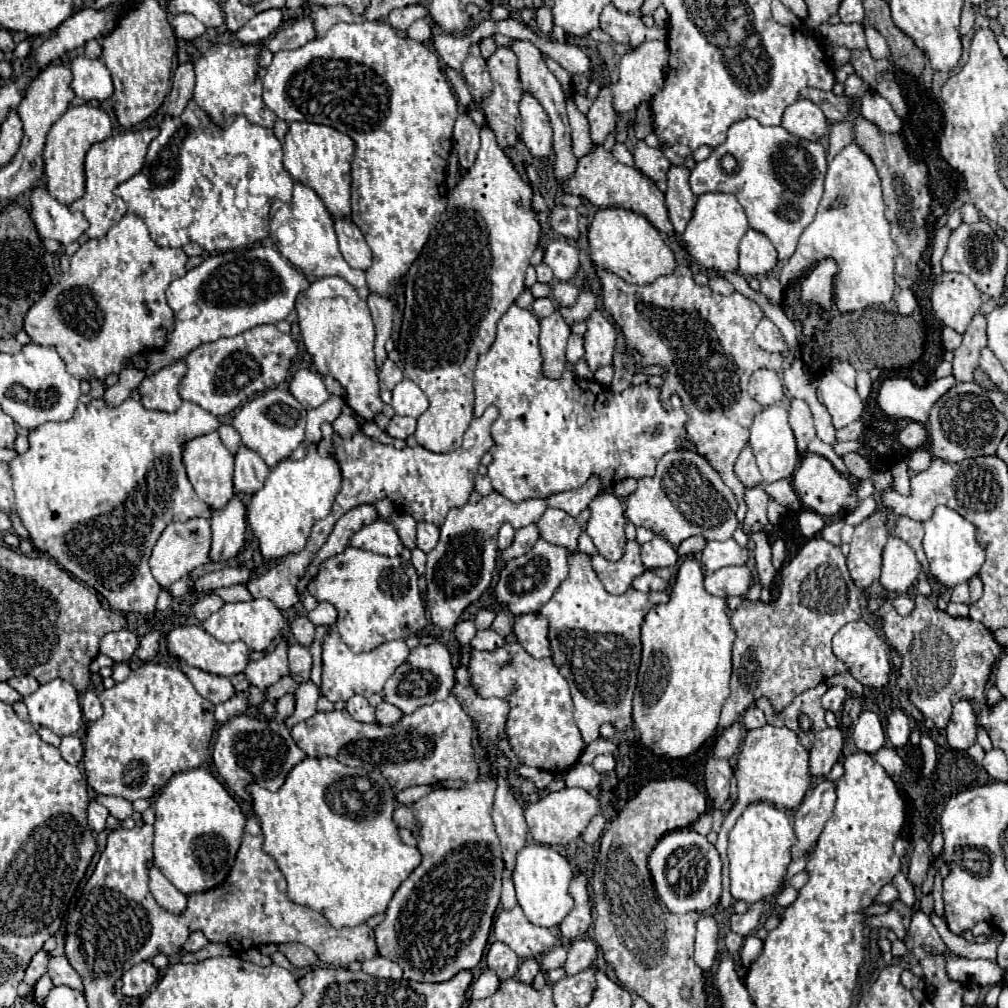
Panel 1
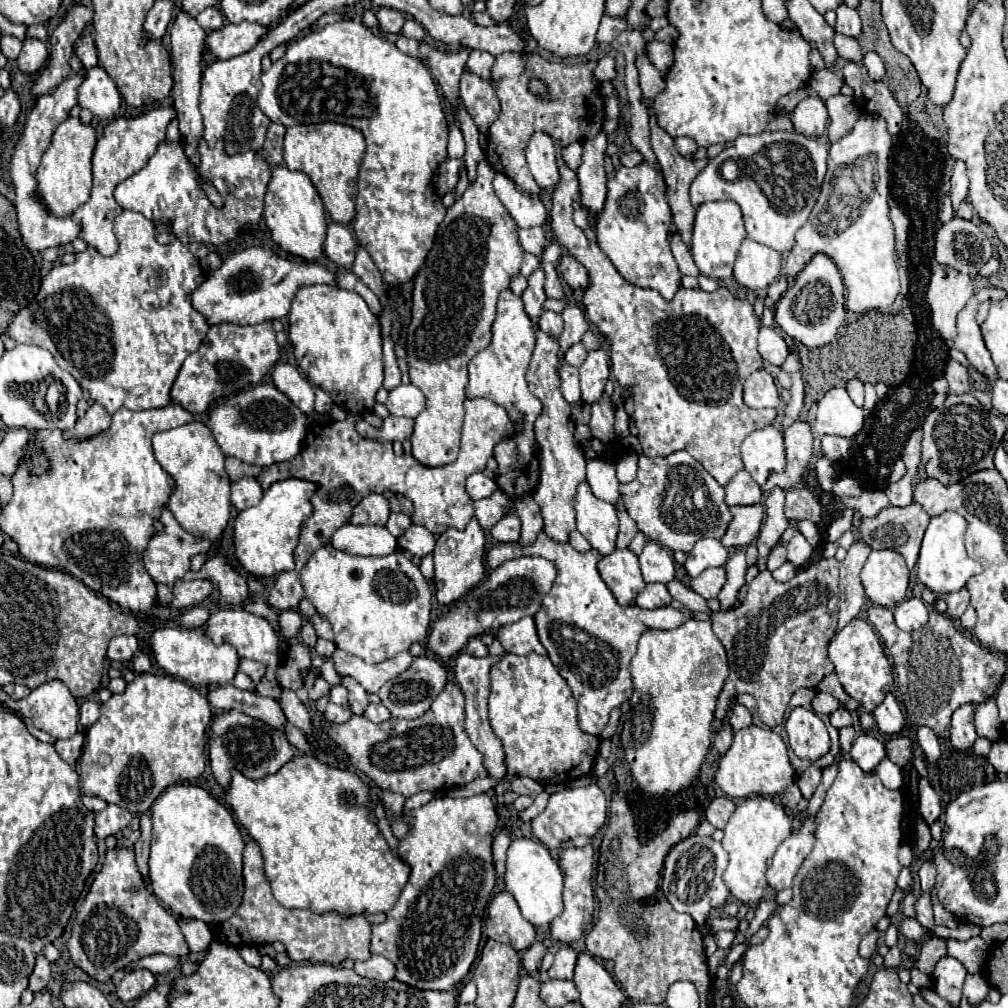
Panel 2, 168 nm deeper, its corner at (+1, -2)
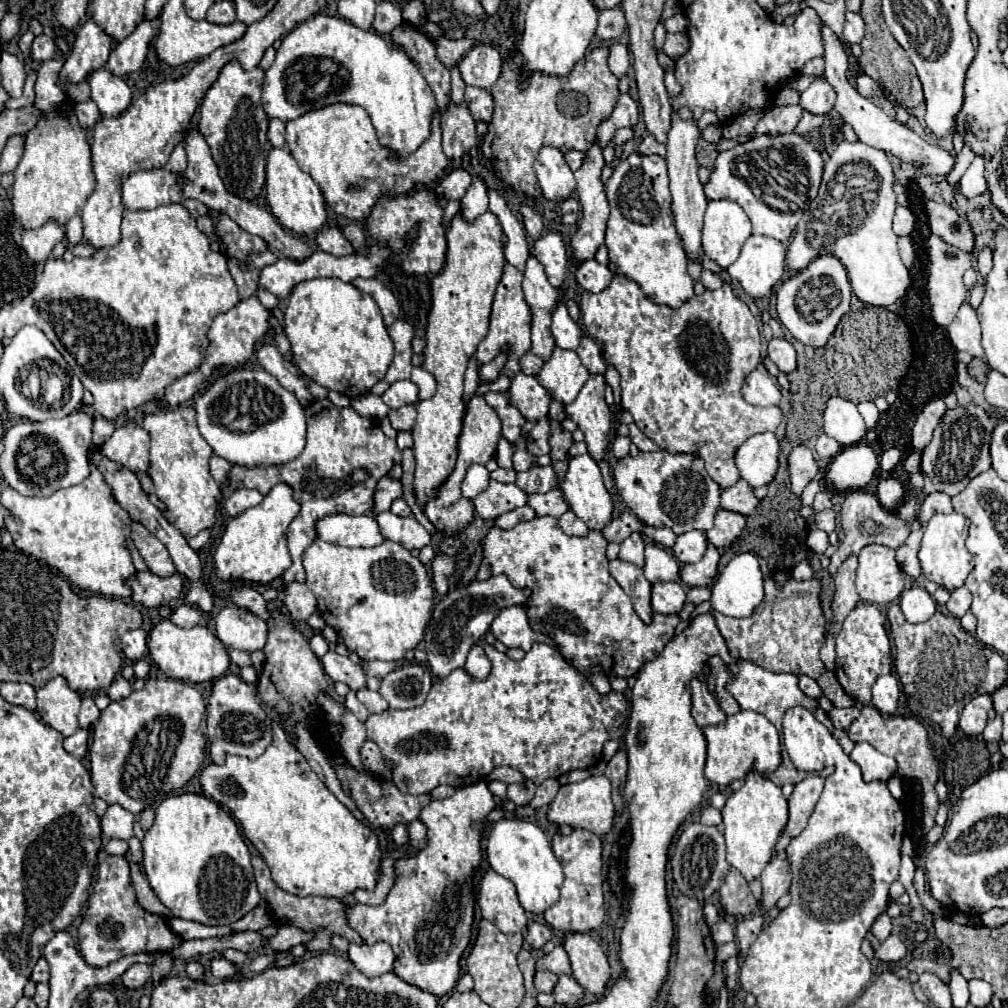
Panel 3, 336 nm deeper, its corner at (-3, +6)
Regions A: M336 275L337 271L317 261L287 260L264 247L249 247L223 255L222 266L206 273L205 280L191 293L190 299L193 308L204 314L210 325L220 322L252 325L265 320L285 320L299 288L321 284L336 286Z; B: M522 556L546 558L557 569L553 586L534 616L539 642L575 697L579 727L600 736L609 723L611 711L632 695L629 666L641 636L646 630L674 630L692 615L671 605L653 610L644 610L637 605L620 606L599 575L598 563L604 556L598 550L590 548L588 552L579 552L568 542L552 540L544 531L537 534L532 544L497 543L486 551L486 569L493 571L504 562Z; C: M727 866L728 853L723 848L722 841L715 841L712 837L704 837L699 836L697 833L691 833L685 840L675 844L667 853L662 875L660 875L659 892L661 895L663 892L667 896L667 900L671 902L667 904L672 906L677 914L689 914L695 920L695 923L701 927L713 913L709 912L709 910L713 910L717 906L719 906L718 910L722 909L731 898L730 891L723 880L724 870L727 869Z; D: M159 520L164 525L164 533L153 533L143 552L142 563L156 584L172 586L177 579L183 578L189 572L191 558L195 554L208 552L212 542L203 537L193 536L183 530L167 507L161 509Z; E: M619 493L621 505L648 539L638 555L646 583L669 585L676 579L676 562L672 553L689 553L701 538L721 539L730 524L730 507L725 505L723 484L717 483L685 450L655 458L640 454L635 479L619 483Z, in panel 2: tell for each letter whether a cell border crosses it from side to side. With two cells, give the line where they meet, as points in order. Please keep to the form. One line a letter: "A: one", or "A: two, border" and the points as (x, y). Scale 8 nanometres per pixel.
A: one
B: one
C: one
D: one
E: two, border (648, 541), (656, 541), (672, 552)

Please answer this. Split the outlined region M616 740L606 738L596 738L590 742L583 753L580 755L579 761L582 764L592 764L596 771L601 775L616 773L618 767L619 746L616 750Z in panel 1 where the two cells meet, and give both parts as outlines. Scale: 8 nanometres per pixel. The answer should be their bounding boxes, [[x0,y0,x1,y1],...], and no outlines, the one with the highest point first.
[[579,738,619,764],[591,754,618,775]]

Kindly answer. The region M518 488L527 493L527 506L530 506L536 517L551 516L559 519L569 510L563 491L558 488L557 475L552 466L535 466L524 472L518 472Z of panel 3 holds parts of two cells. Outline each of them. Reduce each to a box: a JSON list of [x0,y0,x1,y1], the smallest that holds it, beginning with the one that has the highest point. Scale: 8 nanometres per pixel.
[[516,466,558,494],[527,488,570,519]]

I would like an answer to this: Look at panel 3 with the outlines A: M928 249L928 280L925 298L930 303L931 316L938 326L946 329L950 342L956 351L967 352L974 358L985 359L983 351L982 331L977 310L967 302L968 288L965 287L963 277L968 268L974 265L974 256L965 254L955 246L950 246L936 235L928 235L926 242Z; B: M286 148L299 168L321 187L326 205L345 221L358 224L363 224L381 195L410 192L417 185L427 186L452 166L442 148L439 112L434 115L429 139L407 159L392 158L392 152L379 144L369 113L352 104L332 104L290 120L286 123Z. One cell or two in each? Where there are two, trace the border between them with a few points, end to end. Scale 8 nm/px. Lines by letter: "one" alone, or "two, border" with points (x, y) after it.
A: two, border (966, 301), (958, 308), (947, 329)
B: one

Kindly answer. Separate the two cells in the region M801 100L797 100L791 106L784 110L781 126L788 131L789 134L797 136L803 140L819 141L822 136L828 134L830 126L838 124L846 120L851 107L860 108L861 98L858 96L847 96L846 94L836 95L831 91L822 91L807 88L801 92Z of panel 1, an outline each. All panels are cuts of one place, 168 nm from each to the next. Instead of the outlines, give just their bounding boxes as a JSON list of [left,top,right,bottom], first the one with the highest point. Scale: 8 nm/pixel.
[[801,88,861,126],[781,98,830,142]]

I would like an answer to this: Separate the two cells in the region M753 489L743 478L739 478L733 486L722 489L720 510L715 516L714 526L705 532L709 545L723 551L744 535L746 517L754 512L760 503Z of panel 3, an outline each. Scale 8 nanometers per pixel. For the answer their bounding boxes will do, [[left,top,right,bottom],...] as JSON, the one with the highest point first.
[[720,478,760,517],[705,509,747,550]]

